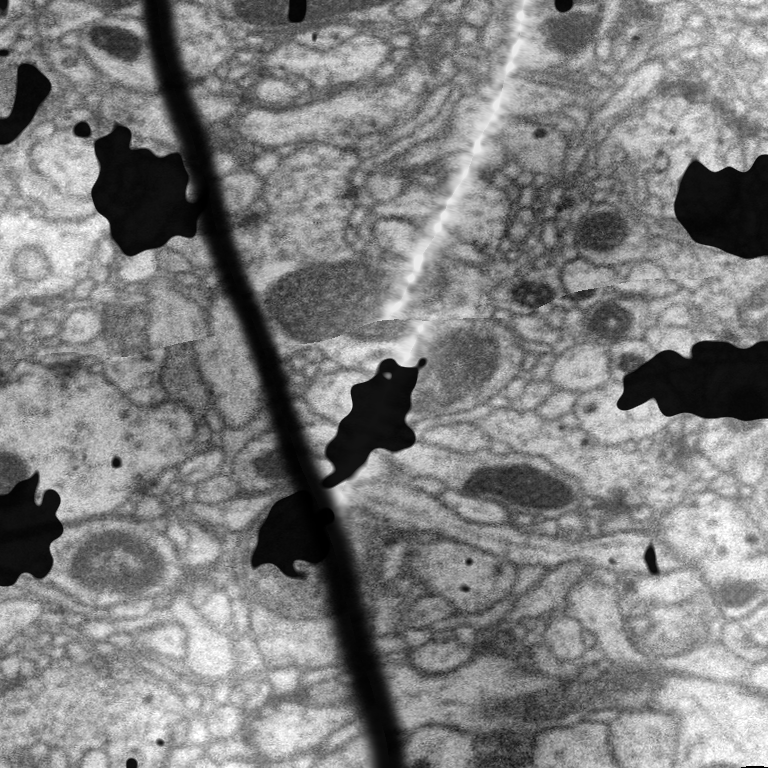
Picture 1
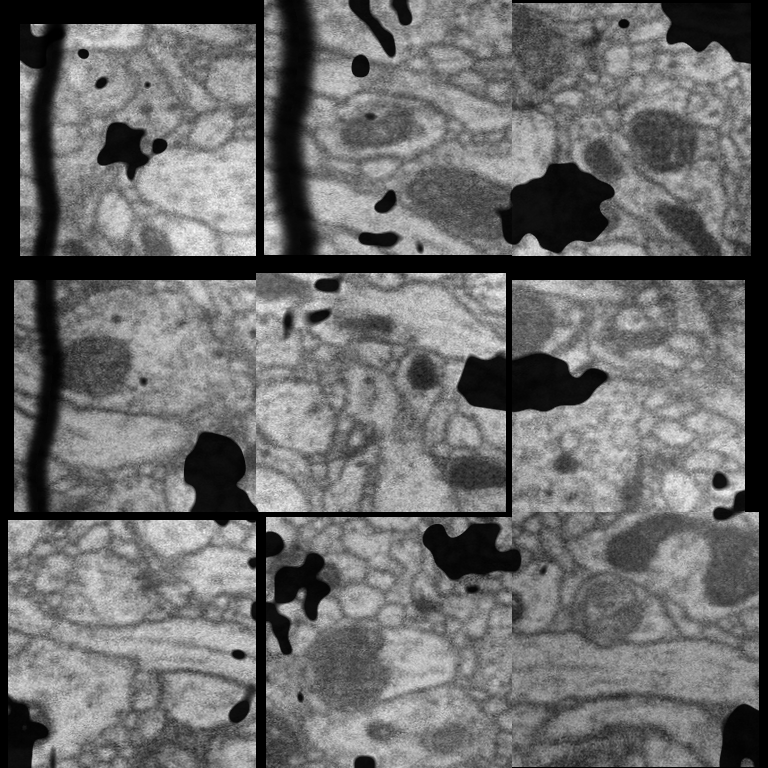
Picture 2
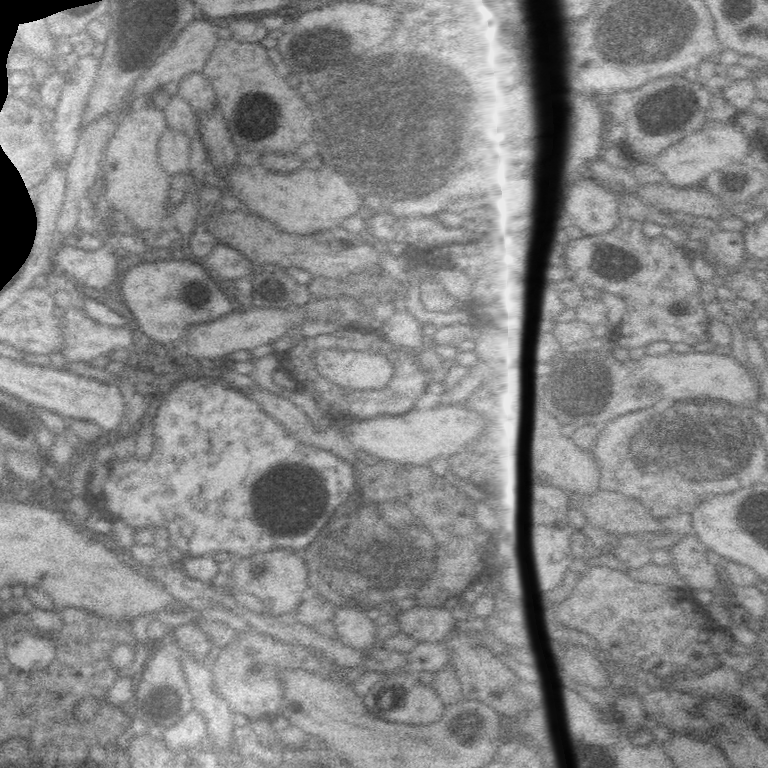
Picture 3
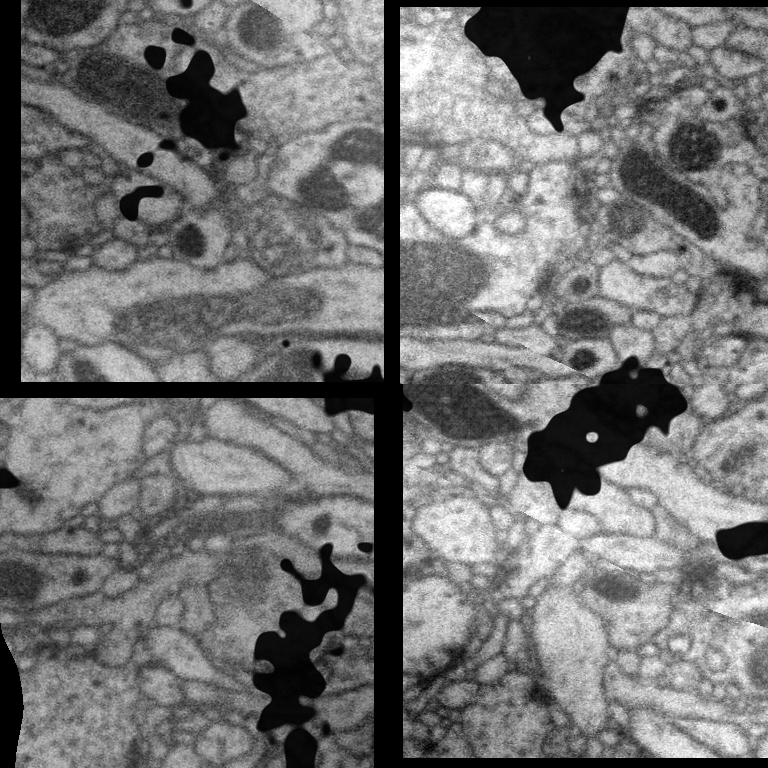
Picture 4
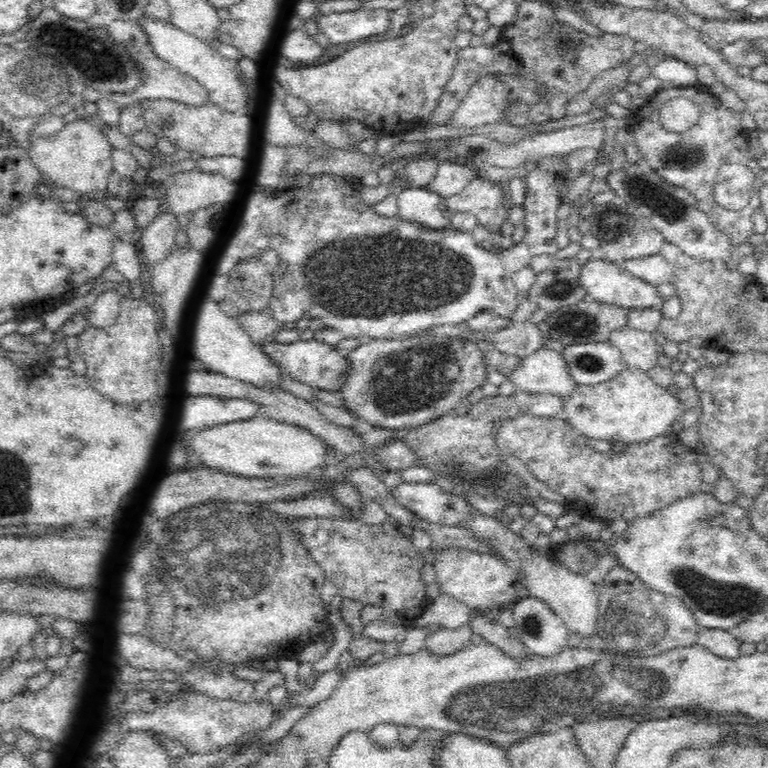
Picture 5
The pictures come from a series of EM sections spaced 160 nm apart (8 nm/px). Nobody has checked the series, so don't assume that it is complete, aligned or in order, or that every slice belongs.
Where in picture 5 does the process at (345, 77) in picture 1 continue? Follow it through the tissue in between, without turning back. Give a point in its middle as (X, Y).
(343, 28)

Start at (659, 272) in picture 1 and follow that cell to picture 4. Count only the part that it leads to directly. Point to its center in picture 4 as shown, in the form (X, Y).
(663, 263)

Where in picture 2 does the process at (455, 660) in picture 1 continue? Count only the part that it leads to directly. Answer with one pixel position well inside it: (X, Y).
(213, 129)

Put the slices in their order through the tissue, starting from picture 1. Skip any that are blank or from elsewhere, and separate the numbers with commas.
1, 5, 4, 2, 3

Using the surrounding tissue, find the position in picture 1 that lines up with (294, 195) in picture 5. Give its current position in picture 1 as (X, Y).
(262, 224)

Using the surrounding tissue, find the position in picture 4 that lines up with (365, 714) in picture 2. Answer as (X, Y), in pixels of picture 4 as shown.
(276, 76)

